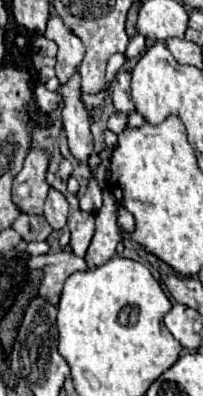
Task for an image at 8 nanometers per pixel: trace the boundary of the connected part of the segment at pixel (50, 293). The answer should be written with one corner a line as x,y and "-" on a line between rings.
60,250
56,254
46,254
46,256
32,256
30,264
44,272
38,296
52,306
58,304
64,280
74,272
86,270
84,258
74,256
70,250

